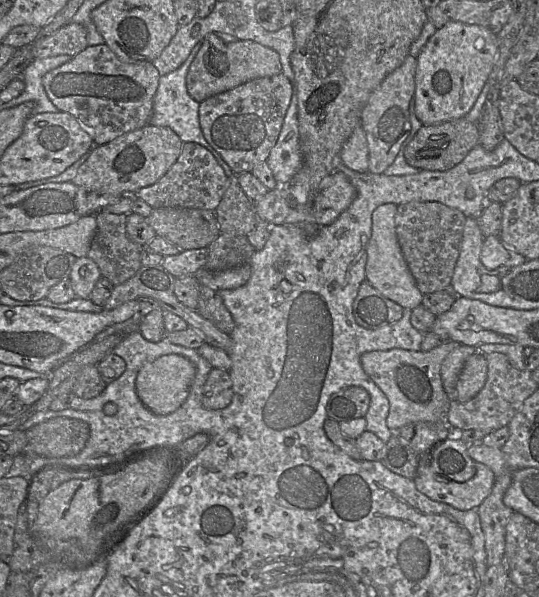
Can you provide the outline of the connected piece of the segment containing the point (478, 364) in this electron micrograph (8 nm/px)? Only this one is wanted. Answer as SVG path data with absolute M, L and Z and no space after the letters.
M478 352L470 355L456 382L456 400L466 402L473 398L484 386L487 379L486 357Z

